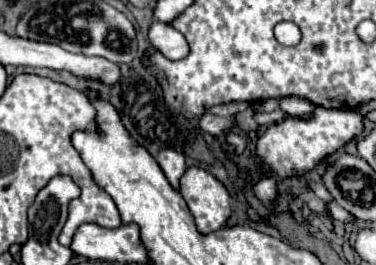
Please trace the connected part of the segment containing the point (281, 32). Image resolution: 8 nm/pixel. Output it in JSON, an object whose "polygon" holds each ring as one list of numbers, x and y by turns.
{"polygon":[[291,21,278,23,274,28,274,35,283,46,295,46,301,40,300,28]]}

